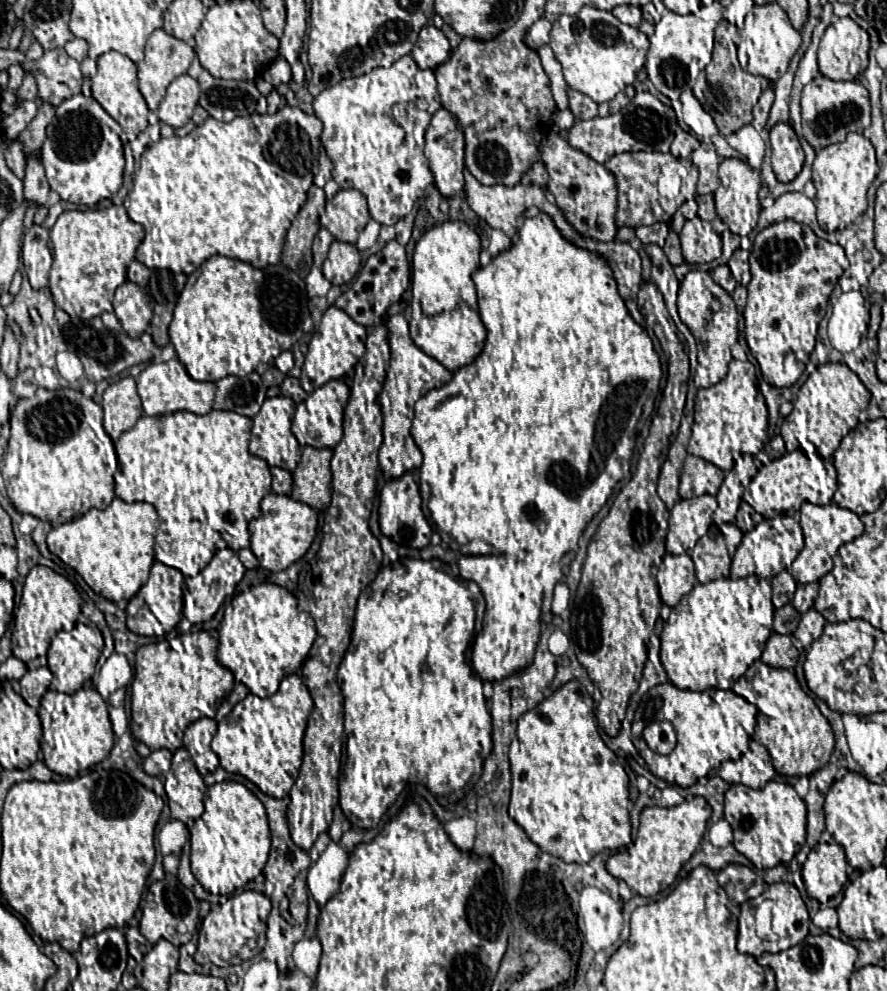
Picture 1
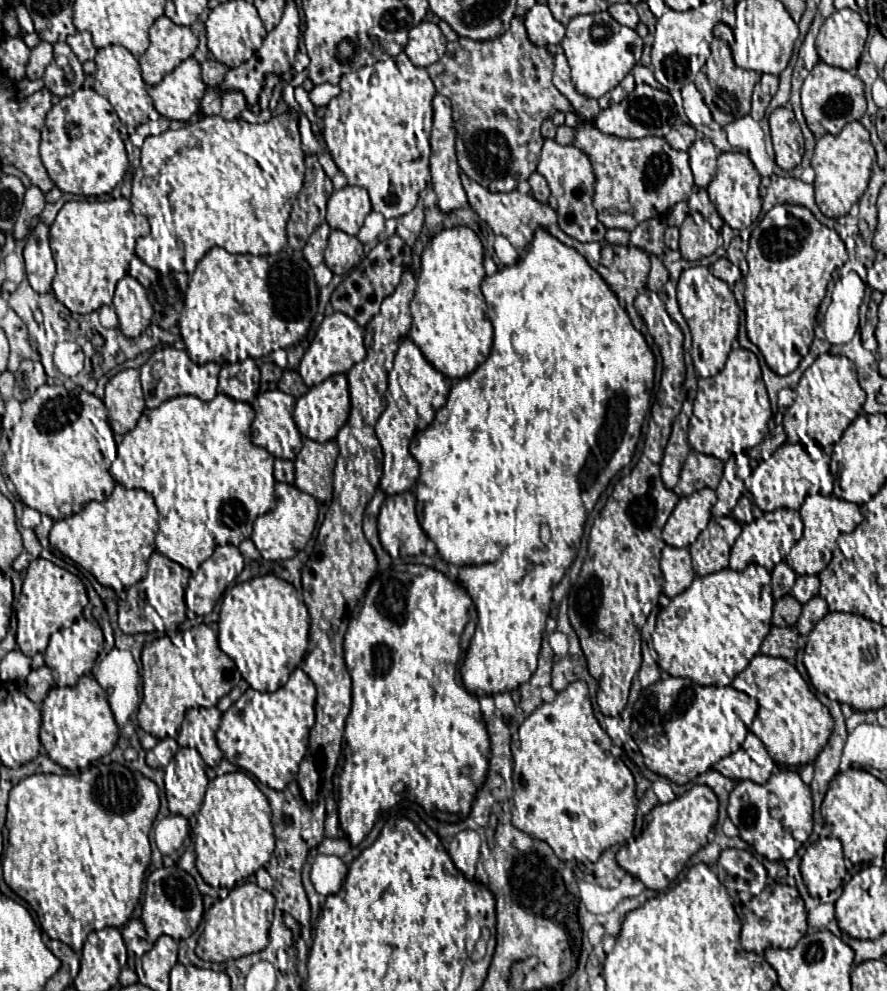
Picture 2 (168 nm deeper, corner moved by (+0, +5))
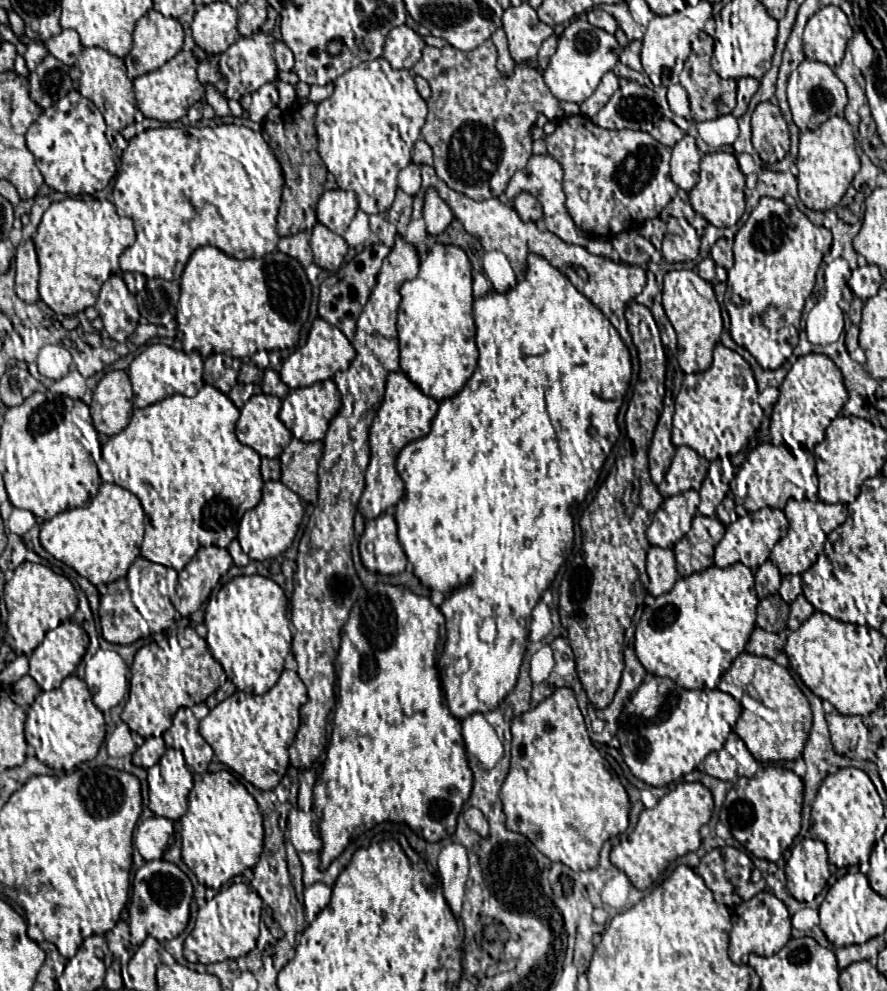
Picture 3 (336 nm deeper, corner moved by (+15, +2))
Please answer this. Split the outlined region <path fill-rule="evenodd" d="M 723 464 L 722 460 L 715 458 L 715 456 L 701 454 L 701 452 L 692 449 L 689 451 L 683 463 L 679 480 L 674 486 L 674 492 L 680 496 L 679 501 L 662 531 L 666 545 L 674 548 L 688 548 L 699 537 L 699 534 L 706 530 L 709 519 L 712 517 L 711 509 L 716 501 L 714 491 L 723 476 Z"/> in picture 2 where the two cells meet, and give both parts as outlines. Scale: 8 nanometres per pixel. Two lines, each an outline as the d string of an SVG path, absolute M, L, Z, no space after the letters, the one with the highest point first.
M691 449L683 463L674 492L683 497L705 488L715 491L723 476L723 464L715 456Z
M709 488L680 497L663 527L665 544L674 548L691 546L699 534L706 530L715 501L715 493Z

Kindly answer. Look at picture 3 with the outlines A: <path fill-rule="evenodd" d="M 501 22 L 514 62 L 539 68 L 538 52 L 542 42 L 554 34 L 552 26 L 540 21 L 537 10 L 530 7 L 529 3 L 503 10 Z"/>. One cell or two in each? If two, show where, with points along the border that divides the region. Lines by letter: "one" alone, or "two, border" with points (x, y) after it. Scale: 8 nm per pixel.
A: one

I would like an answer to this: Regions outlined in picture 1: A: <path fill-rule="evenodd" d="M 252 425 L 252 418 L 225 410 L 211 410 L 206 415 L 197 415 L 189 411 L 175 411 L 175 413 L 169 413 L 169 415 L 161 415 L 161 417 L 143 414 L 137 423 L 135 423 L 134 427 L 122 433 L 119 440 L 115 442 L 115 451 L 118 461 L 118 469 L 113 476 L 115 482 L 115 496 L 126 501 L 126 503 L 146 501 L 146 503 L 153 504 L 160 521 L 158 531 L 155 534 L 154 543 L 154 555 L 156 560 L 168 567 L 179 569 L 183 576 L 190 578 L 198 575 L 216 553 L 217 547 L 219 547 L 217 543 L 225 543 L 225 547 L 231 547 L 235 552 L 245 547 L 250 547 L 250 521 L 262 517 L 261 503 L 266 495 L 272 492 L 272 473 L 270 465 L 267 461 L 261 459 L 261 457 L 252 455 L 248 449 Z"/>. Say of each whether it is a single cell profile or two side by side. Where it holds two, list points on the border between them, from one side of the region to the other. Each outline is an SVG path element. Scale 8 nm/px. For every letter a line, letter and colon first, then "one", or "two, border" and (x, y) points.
A: one

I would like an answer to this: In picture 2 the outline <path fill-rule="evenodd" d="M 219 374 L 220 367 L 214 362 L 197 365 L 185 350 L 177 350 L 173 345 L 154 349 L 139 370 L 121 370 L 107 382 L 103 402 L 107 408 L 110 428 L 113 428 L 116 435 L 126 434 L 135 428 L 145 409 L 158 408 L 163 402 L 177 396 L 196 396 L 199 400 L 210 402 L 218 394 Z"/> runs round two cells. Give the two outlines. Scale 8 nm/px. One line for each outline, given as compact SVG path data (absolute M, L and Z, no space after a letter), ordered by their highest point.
M173 345L154 349L150 358L138 370L146 409L158 408L163 402L177 396L196 396L199 400L210 402L218 394L220 367L214 362L197 365L185 350L177 350Z
M124 369L115 374L105 386L105 408L110 428L116 435L133 430L146 405L140 373L135 369Z

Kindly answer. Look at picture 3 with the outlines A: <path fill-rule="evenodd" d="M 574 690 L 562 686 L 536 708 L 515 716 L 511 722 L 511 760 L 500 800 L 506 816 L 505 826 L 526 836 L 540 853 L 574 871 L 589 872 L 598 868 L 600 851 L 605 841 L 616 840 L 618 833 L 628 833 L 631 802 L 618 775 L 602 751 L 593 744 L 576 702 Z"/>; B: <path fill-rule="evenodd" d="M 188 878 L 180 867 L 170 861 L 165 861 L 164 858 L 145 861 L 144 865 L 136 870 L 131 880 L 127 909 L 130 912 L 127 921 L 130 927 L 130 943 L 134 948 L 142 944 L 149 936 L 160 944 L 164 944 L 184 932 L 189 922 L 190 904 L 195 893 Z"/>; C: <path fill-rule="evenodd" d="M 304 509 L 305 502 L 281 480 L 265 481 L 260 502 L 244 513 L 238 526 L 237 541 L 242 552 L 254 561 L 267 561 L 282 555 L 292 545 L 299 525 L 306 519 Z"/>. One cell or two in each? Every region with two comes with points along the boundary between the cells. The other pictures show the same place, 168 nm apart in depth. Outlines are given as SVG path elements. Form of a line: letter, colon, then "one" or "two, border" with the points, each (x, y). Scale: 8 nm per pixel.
A: one
B: one
C: one

